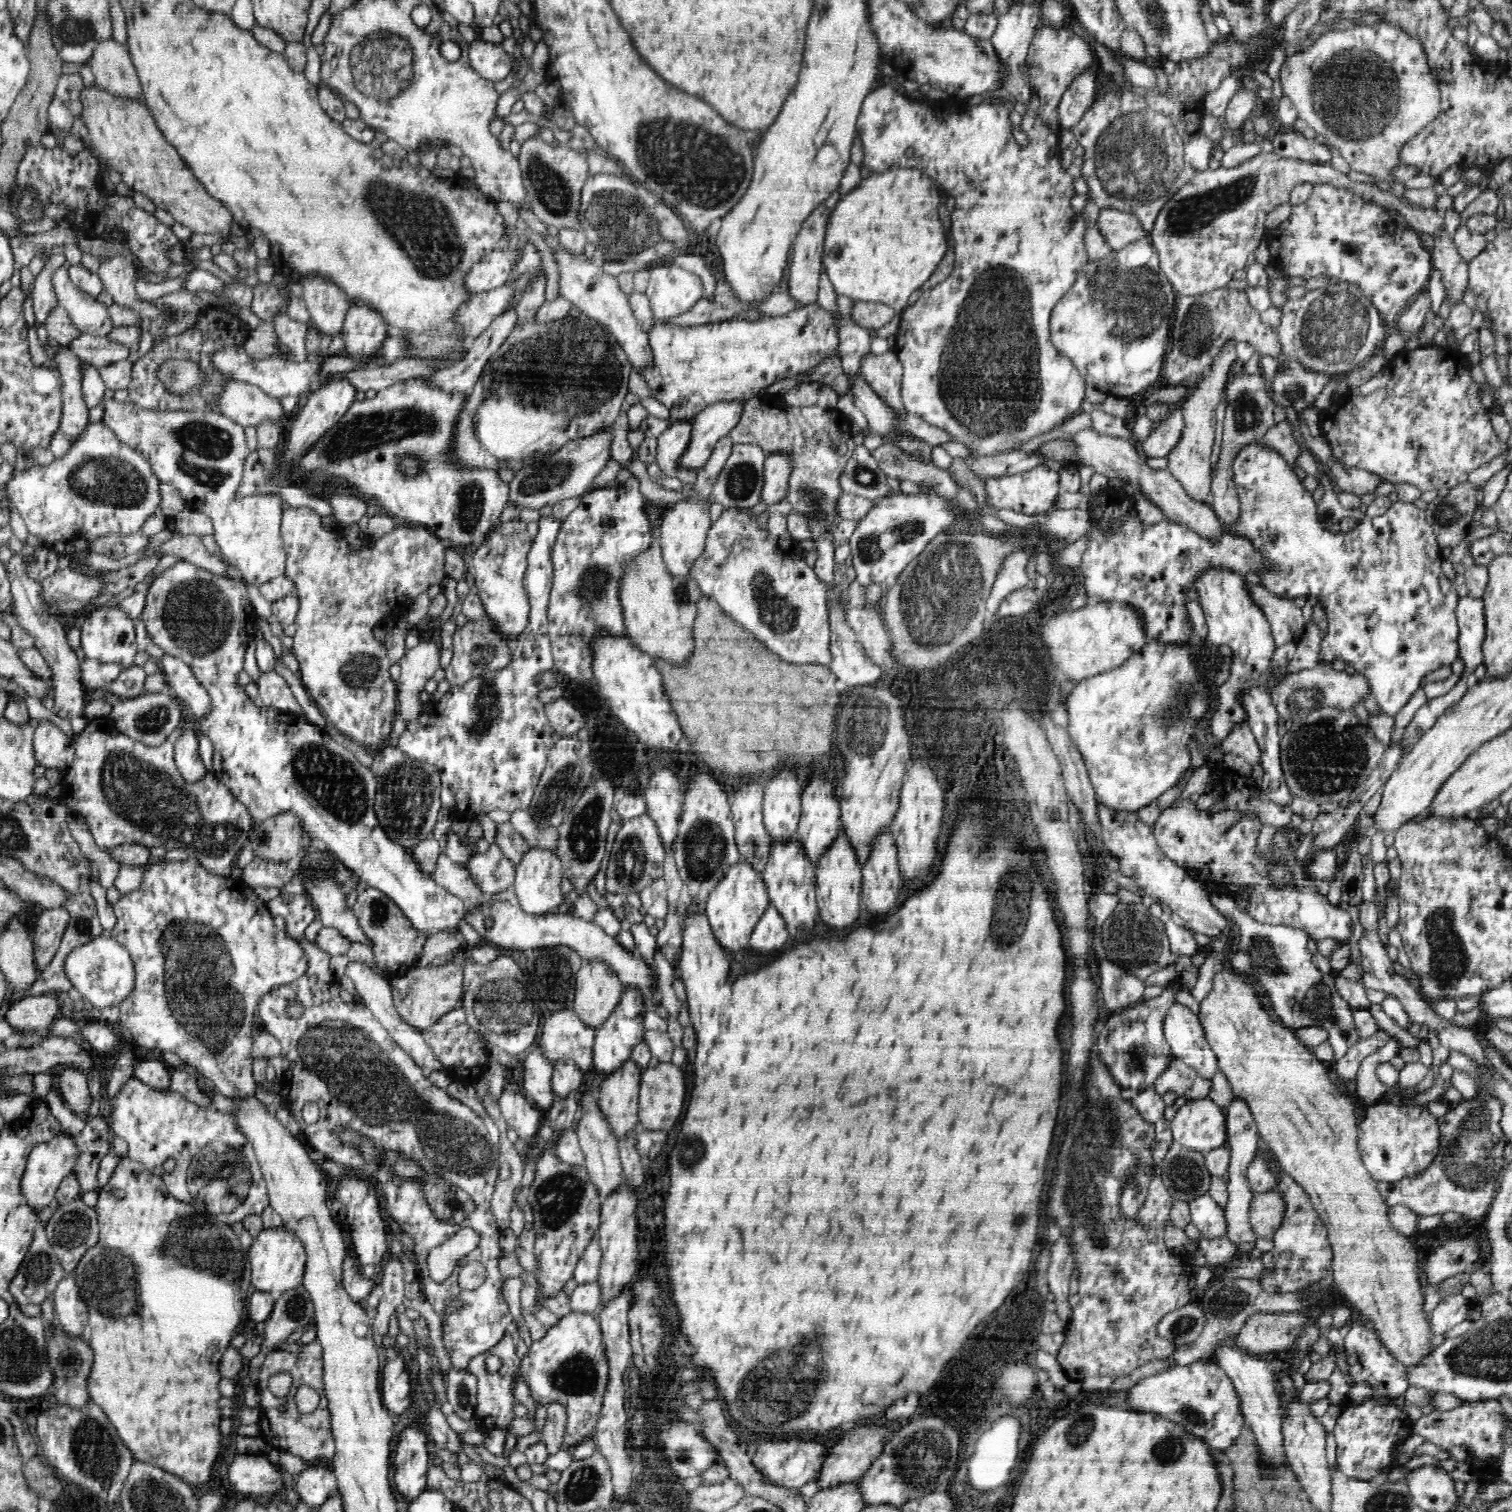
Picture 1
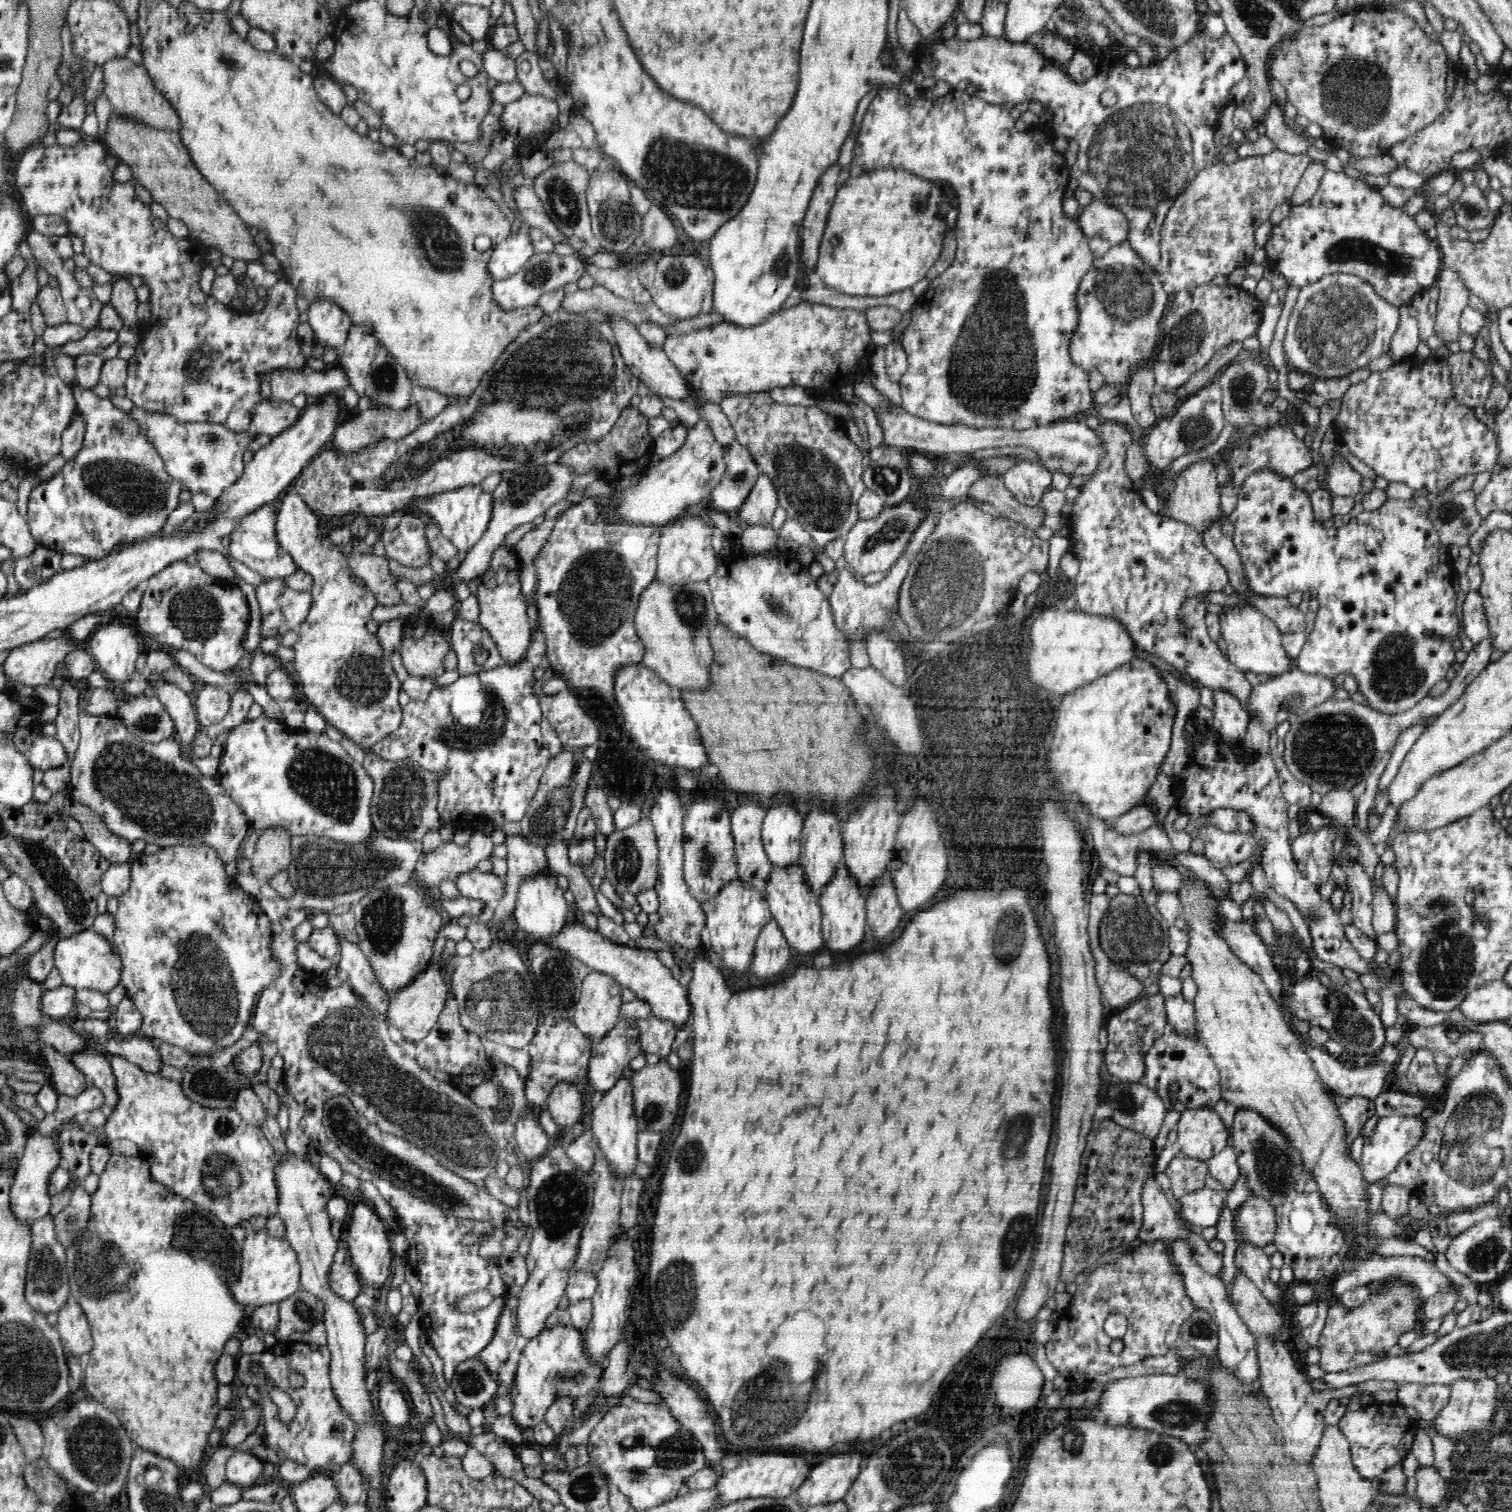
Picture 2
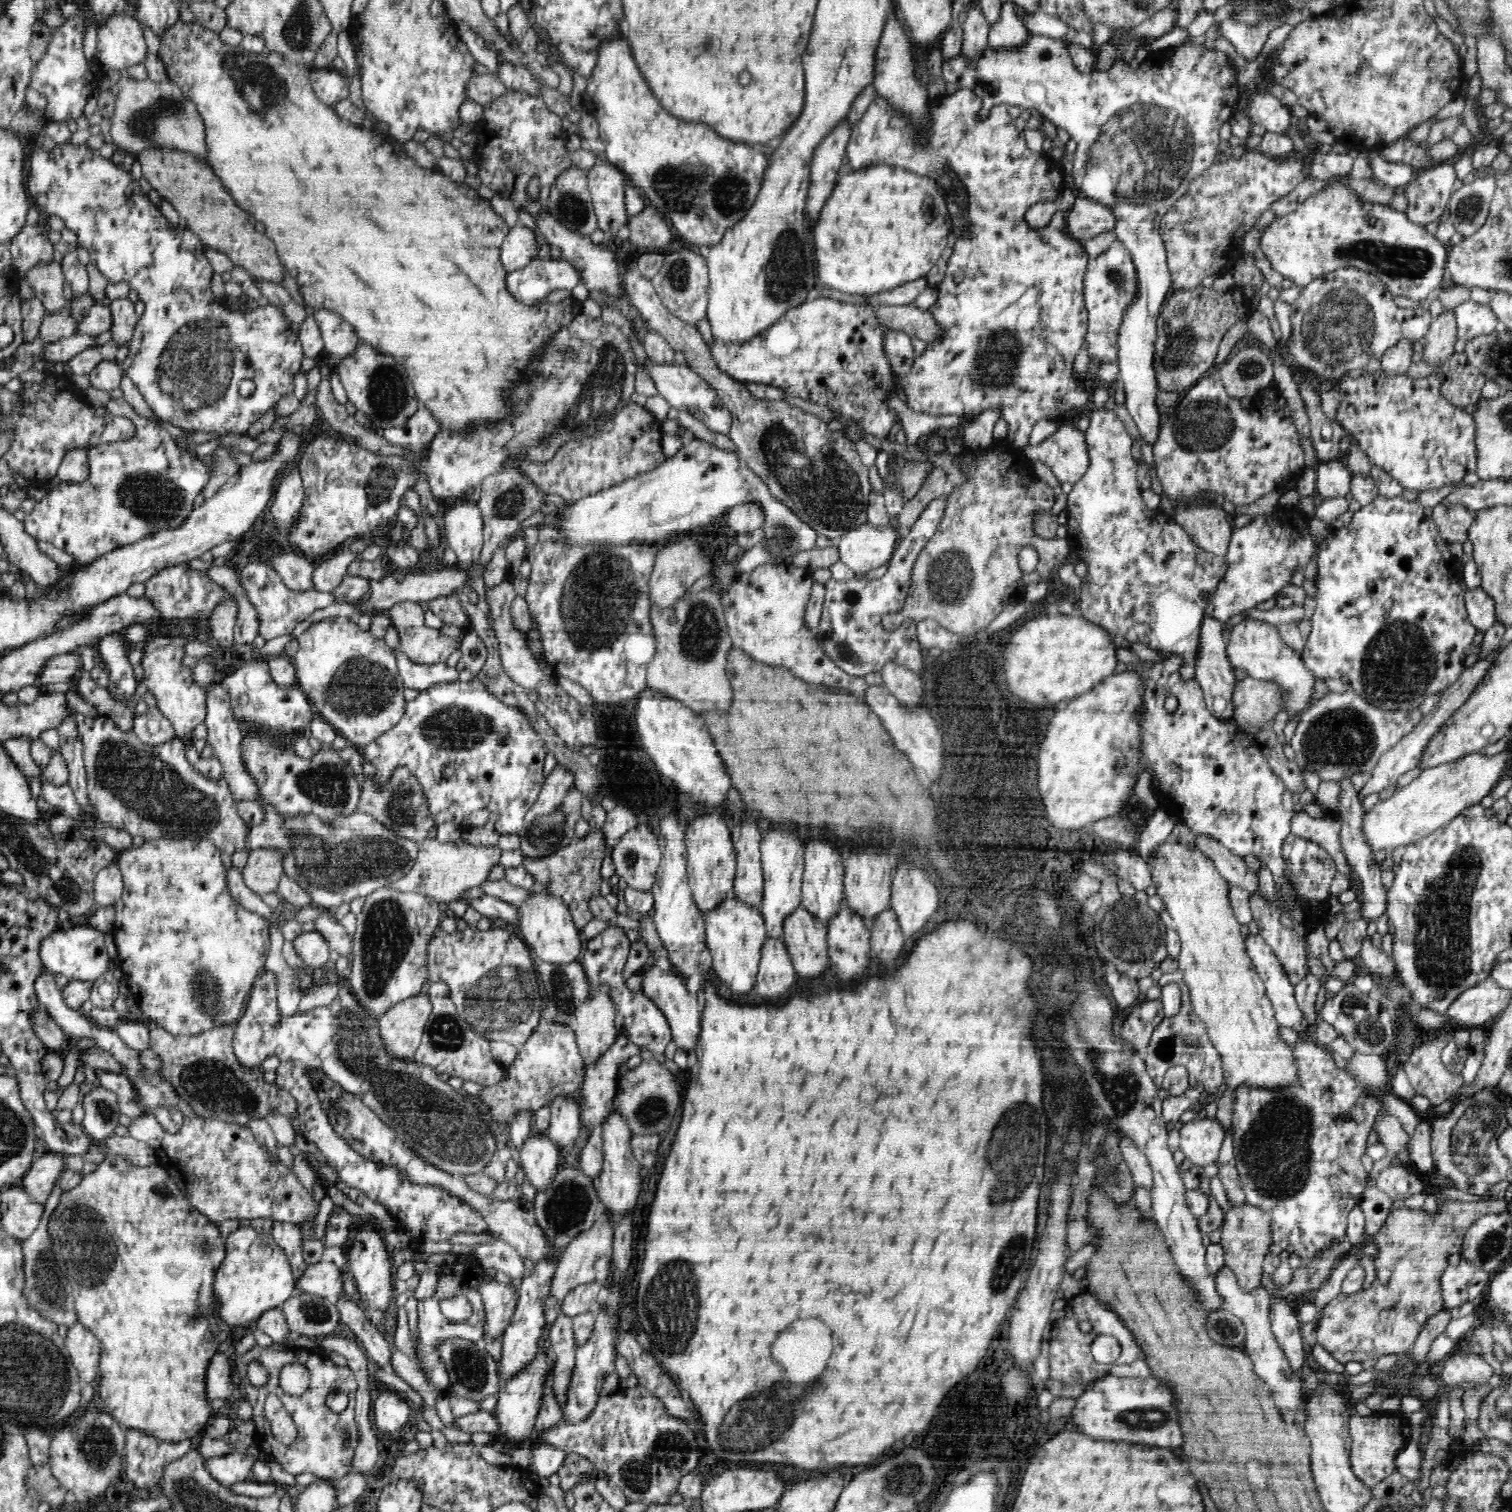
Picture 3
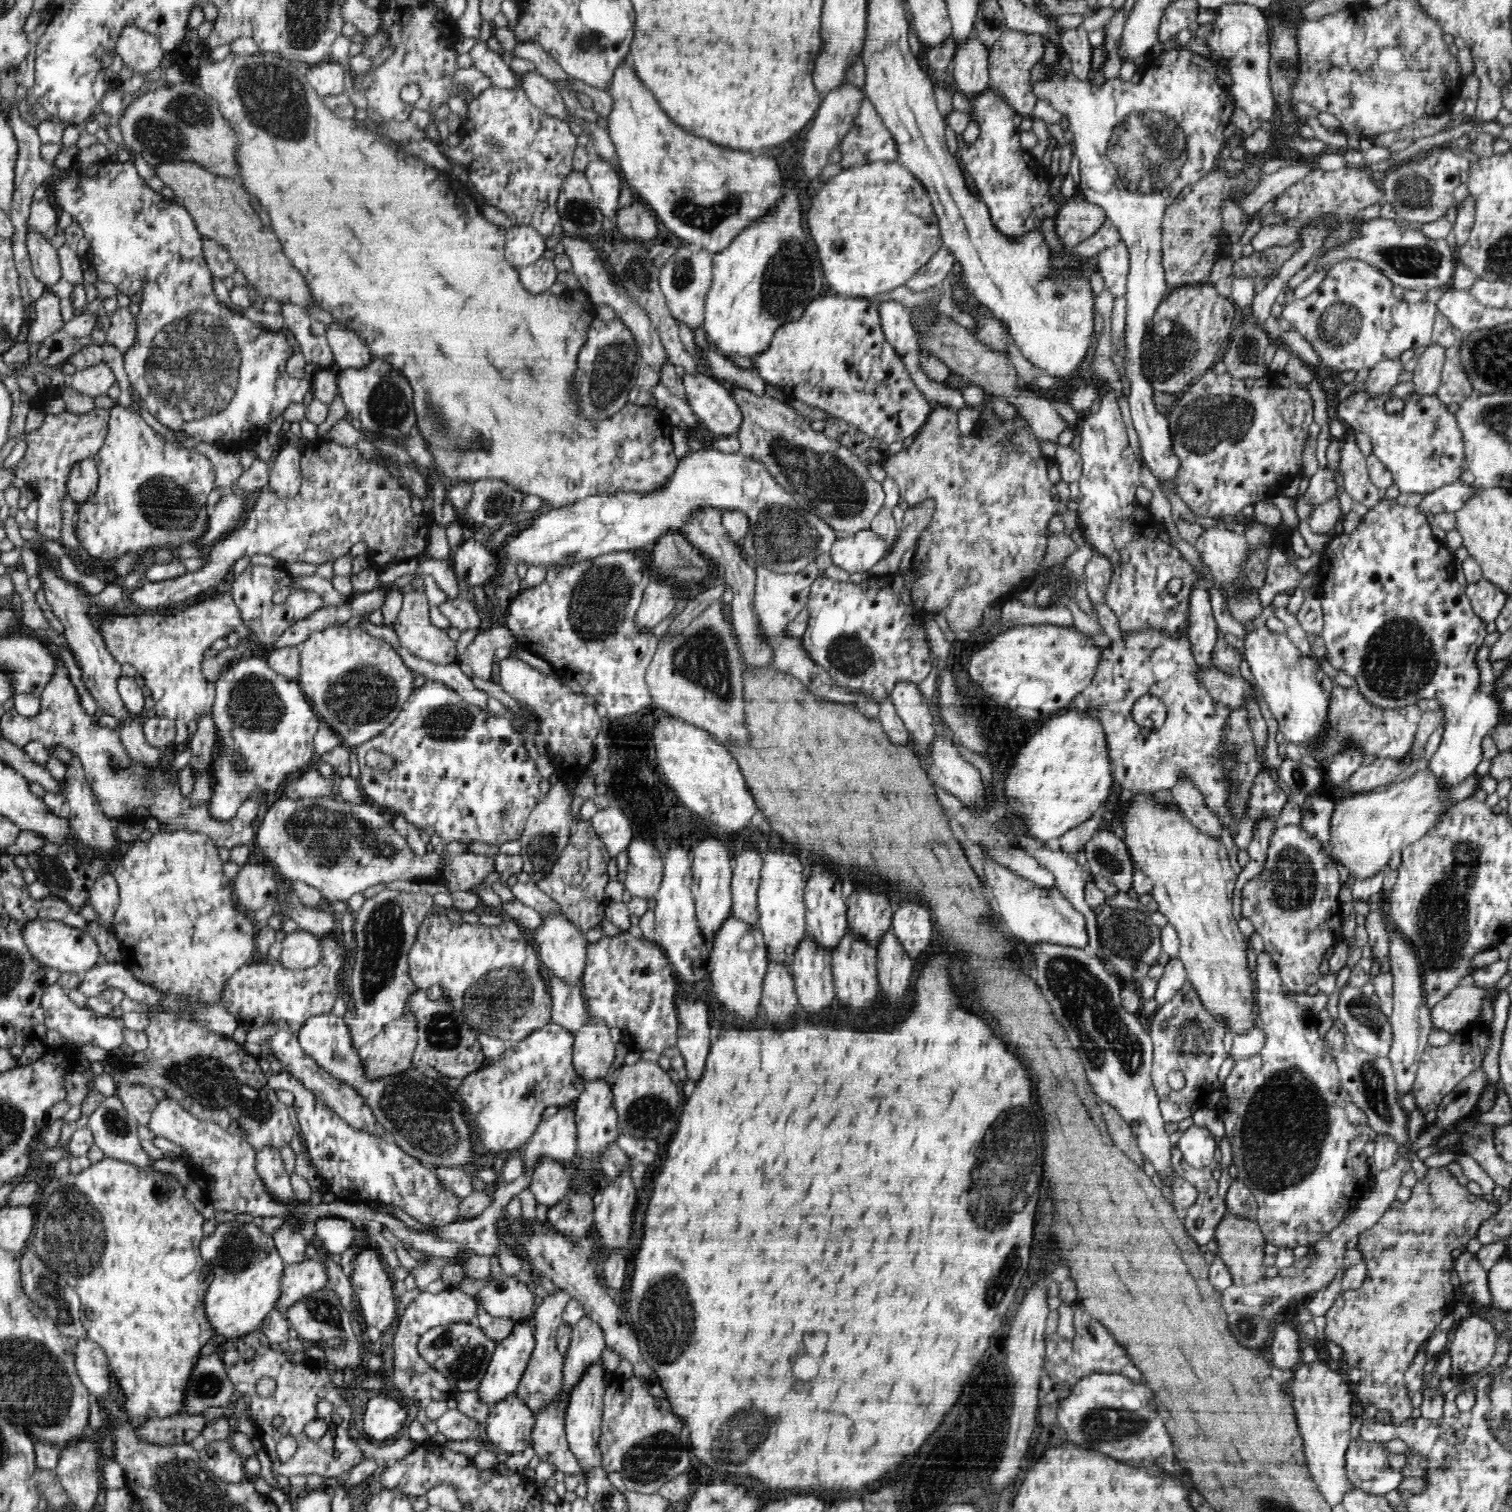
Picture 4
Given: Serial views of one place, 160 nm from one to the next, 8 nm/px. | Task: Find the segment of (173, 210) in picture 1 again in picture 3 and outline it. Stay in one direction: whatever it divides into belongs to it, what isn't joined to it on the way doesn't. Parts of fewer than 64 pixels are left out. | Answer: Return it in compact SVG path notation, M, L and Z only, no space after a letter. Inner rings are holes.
M152 148L150 151L140 152L134 156L140 163L143 177L150 182L154 190L157 190L160 197L166 199L178 211L181 224L190 228L200 237L200 240L203 240L206 246L205 253L213 272L222 275L224 272L231 271L234 266L243 266L252 274L252 278L258 277L258 279L281 284L286 272L280 262L274 241L268 235L258 233L254 229L254 221L236 205L232 194L228 193L222 180L215 175L206 159L196 157L192 153L169 151L166 148L164 150Z

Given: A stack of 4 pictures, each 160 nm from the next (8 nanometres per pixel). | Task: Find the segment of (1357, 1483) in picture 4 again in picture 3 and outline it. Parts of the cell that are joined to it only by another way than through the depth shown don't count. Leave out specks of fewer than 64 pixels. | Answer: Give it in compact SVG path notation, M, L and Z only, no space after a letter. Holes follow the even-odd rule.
M1355 1411L1350 1416L1349 1433L1351 1436L1350 1462L1354 1474L1360 1482L1372 1488L1395 1471L1396 1454L1409 1443L1410 1420L1398 1411L1391 1413L1373 1413L1368 1417L1362 1417Z

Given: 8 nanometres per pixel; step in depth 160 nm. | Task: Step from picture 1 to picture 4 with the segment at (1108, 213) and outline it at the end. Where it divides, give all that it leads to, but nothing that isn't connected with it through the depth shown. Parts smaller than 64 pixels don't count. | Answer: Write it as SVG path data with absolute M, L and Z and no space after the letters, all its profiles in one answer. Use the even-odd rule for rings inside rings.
M1085 200L1062 201L1055 216L1055 231L1062 244L1078 246L1090 238L1107 219L1104 210Z

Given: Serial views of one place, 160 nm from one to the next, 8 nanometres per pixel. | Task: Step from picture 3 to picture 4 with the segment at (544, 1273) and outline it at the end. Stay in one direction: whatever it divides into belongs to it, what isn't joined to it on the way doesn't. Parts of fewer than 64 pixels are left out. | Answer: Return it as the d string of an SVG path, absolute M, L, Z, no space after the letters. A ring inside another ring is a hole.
M531 1319L516 1322L510 1334L497 1344L490 1364L488 1364L484 1376L481 1377L480 1386L476 1388L480 1400L486 1402L488 1406L492 1407L516 1392L520 1378L530 1360L534 1344L536 1344L536 1339L532 1336L532 1326Z

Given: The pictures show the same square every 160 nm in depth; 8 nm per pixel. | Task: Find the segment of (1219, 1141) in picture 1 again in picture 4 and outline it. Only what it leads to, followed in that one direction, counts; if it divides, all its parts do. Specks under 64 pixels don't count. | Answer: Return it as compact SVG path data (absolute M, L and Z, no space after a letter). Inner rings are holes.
M1190 1126L1176 1145L1182 1152L1183 1160L1193 1168L1207 1169L1214 1160L1216 1139L1206 1127Z

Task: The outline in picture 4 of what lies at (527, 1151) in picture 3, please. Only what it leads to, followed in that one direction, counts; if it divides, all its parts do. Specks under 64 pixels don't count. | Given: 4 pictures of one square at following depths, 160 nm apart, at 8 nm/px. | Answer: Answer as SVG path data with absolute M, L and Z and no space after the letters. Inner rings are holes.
M540 1160L540 1164L536 1164L529 1190L534 1194L537 1202L547 1208L559 1203L570 1190L565 1169L561 1164L556 1163L556 1160Z

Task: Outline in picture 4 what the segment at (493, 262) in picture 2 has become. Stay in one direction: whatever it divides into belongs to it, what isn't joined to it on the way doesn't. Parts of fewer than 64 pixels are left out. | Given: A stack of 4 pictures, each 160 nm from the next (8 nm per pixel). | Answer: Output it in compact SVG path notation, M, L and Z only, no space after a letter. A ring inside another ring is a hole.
M513 225L505 234L505 259L516 269L535 263L547 249L545 239L534 227Z

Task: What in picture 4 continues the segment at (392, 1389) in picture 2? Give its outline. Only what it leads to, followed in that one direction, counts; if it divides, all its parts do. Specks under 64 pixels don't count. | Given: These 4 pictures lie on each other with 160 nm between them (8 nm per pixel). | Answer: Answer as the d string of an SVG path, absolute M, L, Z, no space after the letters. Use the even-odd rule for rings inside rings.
M374 1394L366 1404L366 1410L359 1416L363 1424L362 1432L368 1439L378 1440L381 1443L392 1441L402 1428L406 1428L406 1410L396 1400L382 1394Z

